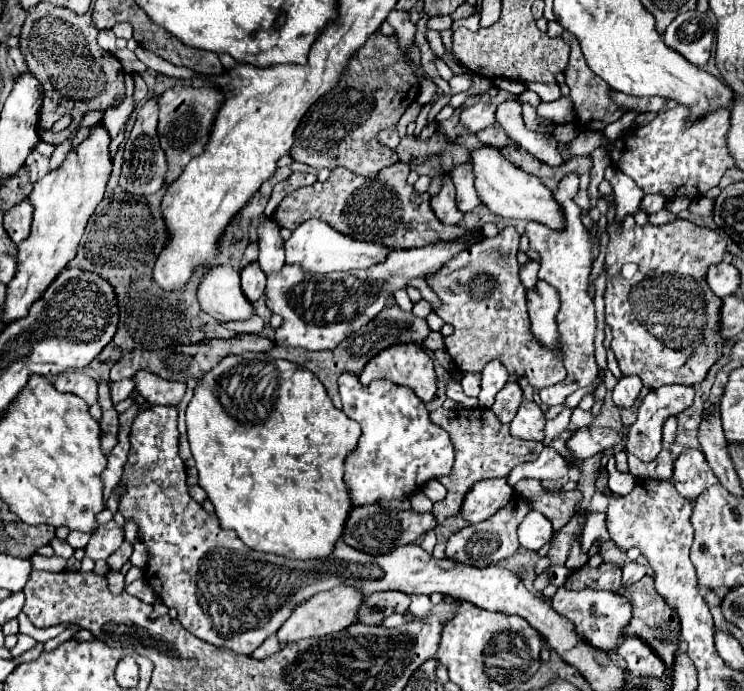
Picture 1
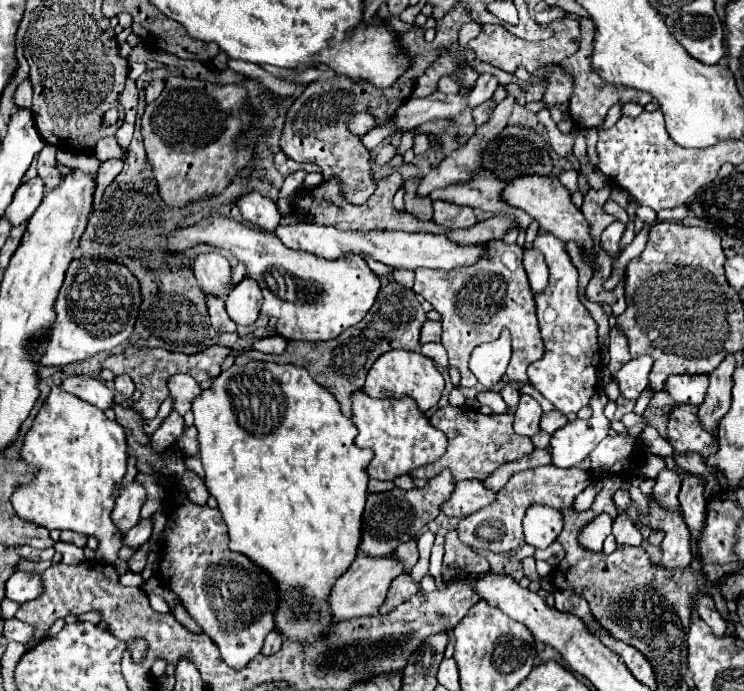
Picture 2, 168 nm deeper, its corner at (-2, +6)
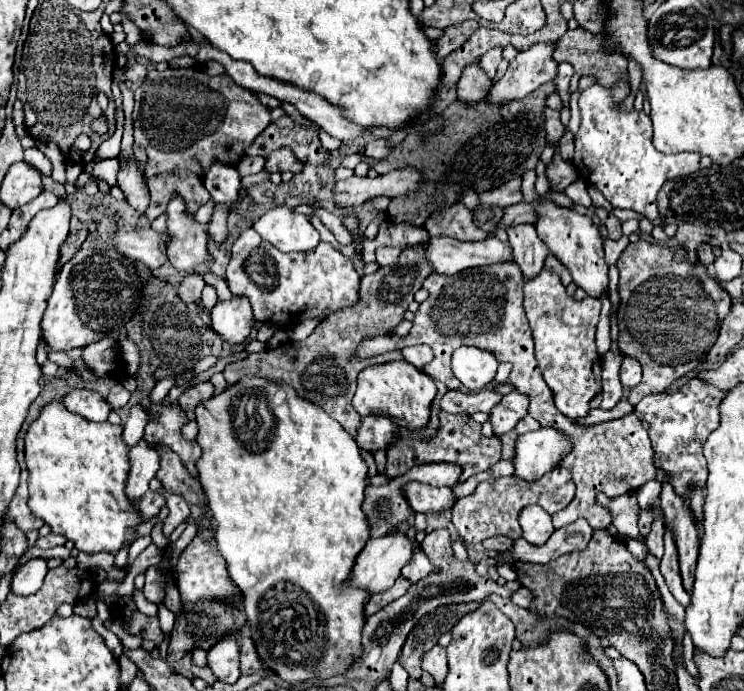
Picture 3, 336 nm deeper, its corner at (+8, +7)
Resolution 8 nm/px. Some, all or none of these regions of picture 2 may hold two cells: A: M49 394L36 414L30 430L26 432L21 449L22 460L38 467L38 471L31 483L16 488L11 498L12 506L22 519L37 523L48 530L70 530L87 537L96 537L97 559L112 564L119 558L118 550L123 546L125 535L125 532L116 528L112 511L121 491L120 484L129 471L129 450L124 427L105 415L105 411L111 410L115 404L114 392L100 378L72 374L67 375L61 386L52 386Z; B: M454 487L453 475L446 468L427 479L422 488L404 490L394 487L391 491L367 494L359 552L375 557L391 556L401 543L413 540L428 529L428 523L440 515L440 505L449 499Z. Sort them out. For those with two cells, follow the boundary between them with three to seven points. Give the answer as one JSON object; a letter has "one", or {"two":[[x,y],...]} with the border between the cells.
{"A":{"two":[[60,387],[82,399],[104,411]]},"B":"one"}

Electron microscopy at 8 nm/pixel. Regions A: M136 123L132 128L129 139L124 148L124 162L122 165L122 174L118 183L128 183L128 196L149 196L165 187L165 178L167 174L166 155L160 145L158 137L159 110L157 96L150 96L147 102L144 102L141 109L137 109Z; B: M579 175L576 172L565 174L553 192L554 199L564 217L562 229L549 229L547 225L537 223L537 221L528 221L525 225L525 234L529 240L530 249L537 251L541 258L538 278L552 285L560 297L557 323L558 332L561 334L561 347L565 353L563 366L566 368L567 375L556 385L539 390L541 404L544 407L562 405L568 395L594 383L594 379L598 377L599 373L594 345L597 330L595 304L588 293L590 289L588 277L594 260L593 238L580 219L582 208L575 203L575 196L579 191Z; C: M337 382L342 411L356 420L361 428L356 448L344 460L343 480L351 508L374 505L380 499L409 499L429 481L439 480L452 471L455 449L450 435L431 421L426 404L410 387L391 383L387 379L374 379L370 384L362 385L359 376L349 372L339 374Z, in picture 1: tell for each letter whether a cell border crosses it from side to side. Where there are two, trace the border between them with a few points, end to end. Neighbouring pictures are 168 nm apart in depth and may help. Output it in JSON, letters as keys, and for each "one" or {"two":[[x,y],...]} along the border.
{"A":"one","B":"one","C":"one"}

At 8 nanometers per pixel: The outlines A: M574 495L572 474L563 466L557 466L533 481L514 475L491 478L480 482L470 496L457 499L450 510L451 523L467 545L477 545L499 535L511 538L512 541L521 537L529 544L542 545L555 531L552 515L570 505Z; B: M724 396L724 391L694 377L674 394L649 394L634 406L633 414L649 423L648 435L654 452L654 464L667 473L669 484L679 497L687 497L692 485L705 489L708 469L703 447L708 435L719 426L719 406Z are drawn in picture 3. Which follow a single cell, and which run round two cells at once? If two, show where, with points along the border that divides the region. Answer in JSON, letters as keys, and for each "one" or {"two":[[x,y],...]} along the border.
{"A":{"two":[[551,515],[539,504],[528,504],[517,516],[522,532],[521,536]]},"B":"one"}

